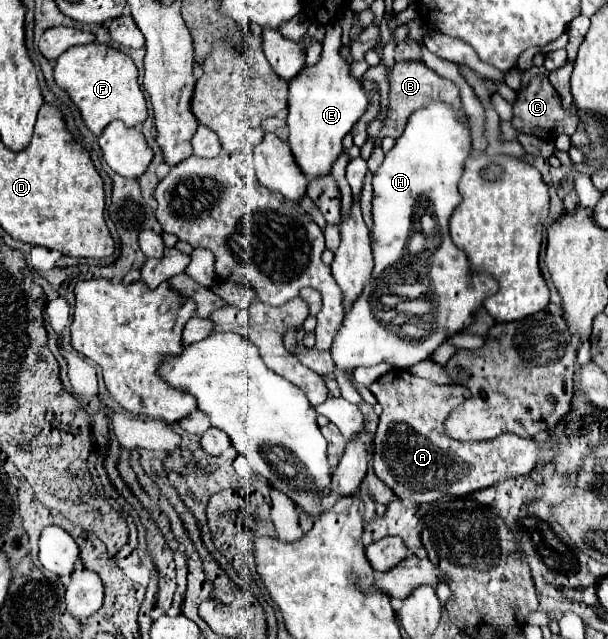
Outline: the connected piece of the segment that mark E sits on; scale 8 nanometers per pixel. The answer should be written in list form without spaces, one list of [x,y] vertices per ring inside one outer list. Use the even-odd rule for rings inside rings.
[[[327,24],[325,30],[319,62],[303,66],[301,72],[289,80],[289,144],[309,180],[329,174],[333,162],[343,152],[343,136],[351,132],[369,104],[363,84],[351,76],[351,64],[341,56],[341,26]]]

